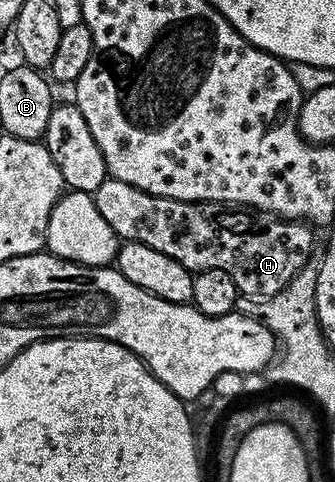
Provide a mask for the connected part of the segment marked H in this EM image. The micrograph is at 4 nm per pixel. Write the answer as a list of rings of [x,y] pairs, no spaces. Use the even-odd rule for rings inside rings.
[[[108,176],[106,181],[97,187],[93,194],[97,203],[97,211],[105,218],[105,223],[113,227],[120,242],[140,241],[145,247],[153,247],[153,251],[161,251],[161,255],[169,255],[169,259],[177,259],[181,267],[191,270],[192,274],[201,271],[225,271],[229,279],[239,288],[245,297],[262,299],[271,297],[283,290],[293,275],[312,258],[315,245],[314,230],[306,222],[289,221],[270,213],[252,211],[247,207],[222,205],[216,201],[174,201],[158,197],[152,193],[141,191],[137,187],[129,187],[121,183],[121,179]]]

